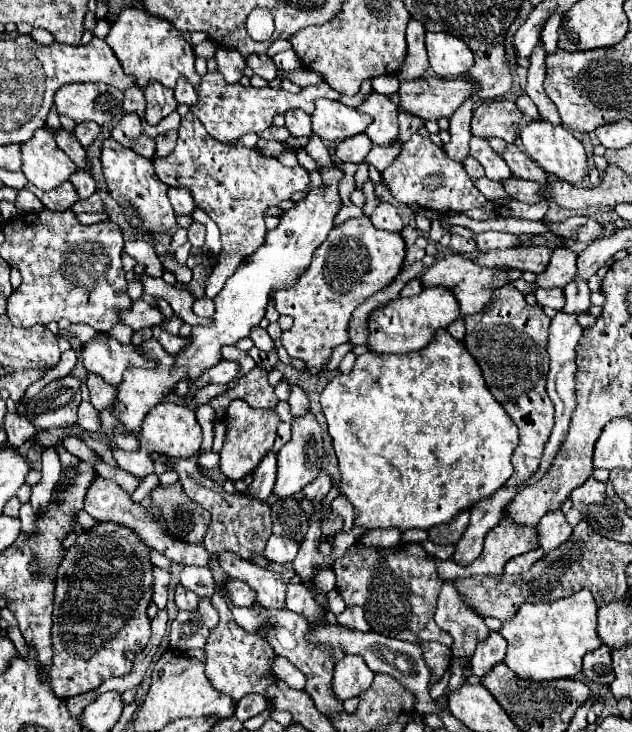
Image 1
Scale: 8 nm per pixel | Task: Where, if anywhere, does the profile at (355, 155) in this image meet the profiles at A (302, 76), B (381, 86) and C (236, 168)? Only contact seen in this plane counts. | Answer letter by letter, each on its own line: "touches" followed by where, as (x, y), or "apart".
A: apart
B: apart
C: apart

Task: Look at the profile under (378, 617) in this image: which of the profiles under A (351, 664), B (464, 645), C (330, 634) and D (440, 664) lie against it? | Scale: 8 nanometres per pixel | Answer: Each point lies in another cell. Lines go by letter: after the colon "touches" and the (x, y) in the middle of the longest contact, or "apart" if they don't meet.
A: apart
B: touches (436, 622)
C: touches (396, 637)
D: touches (436, 641)

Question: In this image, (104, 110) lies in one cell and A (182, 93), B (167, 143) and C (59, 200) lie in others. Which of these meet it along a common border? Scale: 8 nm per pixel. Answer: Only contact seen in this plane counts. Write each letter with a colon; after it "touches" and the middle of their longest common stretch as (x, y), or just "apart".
A: apart
B: apart
C: apart

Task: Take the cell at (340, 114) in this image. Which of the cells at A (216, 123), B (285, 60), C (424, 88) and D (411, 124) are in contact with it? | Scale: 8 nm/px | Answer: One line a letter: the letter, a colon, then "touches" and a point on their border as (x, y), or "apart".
A: touches (323, 97)
B: apart
C: apart
D: apart

